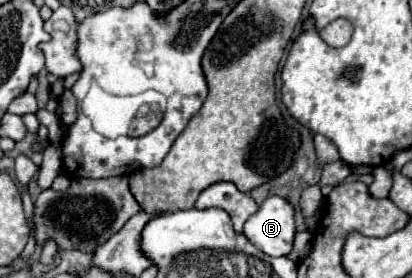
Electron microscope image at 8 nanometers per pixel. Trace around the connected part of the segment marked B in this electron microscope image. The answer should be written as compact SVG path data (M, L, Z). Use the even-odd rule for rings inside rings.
M267 197L243 225L243 235L265 255L281 257L293 247L293 207L283 197Z

